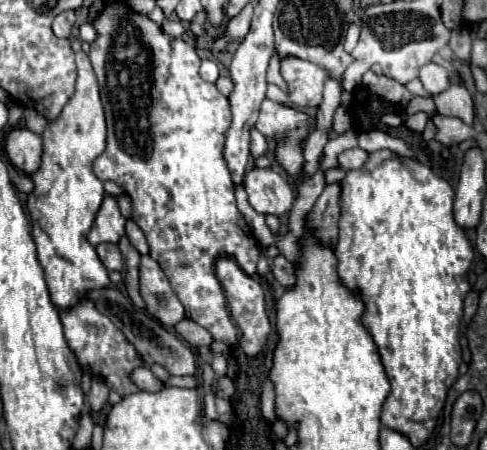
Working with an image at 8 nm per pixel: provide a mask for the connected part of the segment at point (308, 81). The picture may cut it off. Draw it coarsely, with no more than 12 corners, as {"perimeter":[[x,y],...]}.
{"perimeter":[[286,56],[280,62],[290,100],[316,108],[326,72],[314,62]]}

